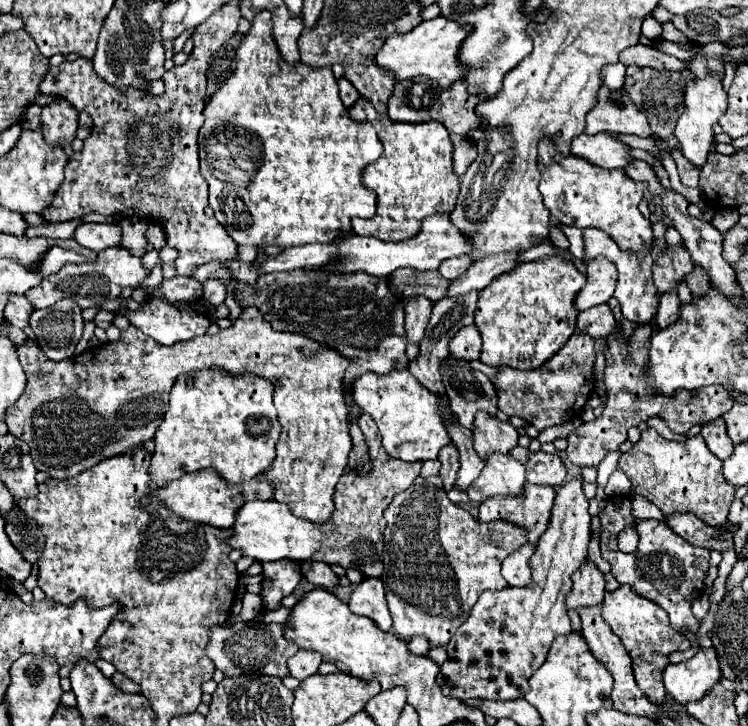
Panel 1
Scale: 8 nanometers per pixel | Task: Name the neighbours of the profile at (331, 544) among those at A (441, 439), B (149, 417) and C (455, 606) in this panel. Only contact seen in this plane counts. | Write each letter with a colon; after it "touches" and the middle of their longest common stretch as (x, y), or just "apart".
A: touches (383, 445)
B: touches (307, 519)
C: touches (386, 521)

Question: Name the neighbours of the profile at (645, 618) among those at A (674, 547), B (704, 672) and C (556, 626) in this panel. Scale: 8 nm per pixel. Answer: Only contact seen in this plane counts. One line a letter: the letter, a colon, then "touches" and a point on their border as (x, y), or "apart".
A: touches (653, 602)
B: touches (663, 683)
C: apart

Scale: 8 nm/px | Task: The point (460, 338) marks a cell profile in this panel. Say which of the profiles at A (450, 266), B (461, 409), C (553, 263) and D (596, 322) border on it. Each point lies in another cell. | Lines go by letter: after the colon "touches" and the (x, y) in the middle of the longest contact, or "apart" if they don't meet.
A: apart
B: touches (459, 358)
C: touches (480, 337)
D: apart

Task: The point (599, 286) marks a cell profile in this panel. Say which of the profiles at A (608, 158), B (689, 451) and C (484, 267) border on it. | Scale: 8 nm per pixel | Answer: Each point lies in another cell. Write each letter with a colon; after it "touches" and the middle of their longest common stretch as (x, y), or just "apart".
A: apart
B: apart
C: apart

